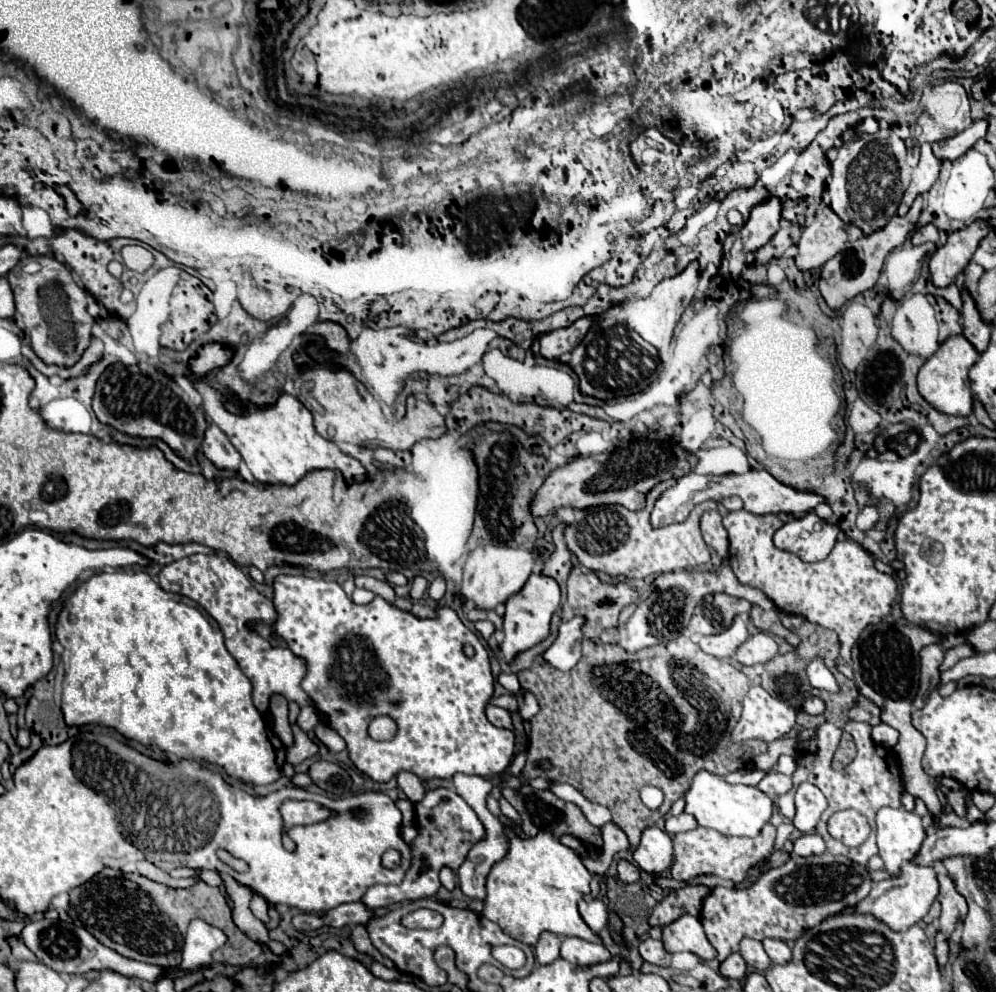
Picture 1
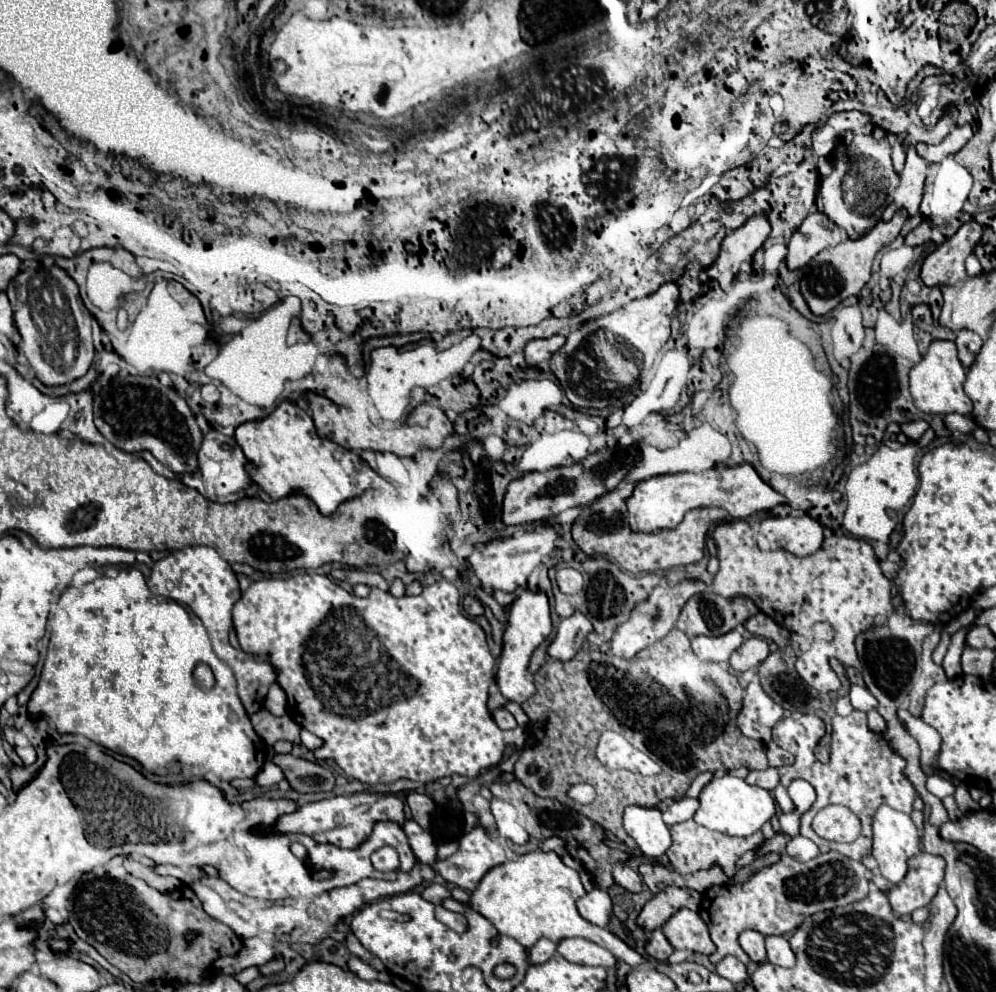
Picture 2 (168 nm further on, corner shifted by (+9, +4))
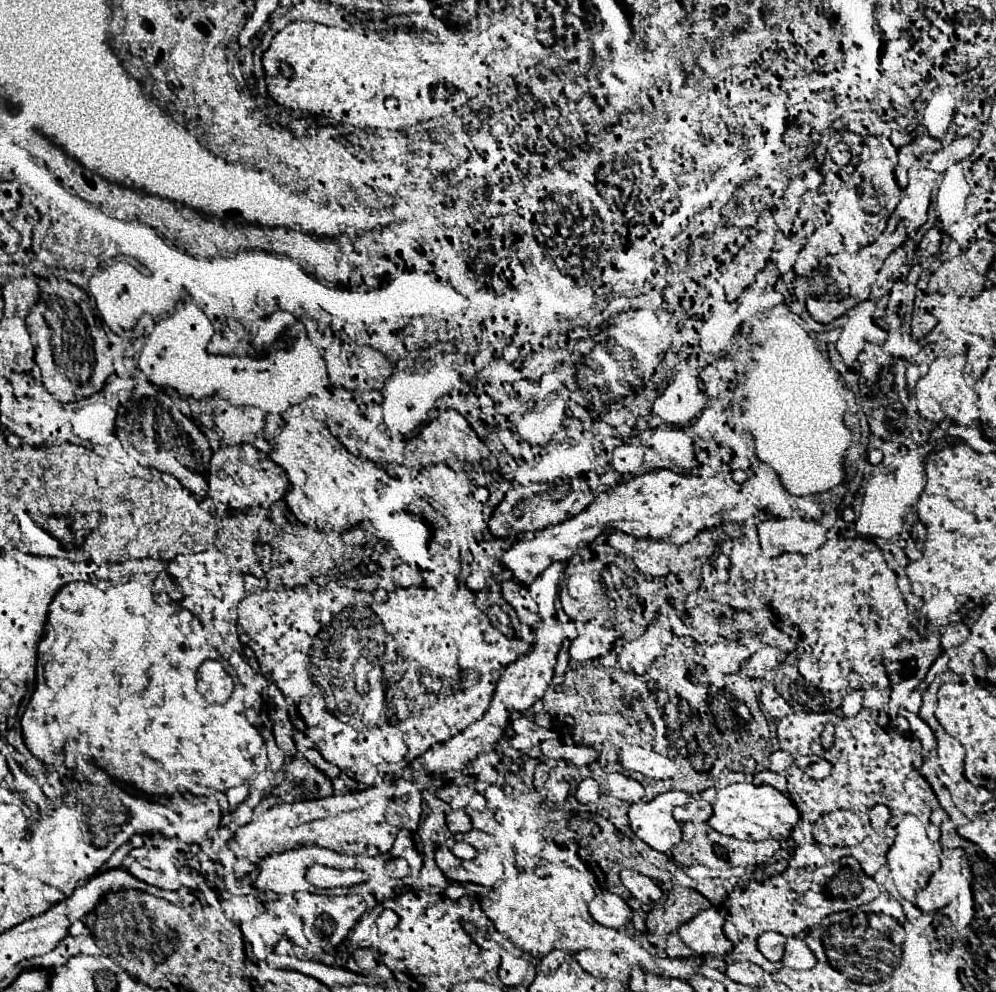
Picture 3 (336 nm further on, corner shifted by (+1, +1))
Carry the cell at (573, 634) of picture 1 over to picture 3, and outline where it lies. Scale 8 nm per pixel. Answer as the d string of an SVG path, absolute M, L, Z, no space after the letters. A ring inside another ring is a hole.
M587 620L583 630L569 642L567 656L579 664L599 658L611 648L615 638L617 638L617 632L613 628L601 626L595 620Z

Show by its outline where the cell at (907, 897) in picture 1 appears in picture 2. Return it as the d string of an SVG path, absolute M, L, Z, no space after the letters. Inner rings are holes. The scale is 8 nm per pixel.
M919 853L909 861L909 873L901 885L889 891L889 903L893 911L909 915L919 907L927 907L935 897L945 875L945 859L931 853Z

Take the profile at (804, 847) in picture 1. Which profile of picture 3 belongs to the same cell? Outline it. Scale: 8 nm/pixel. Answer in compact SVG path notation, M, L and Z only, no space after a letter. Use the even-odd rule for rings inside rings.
M801 844L795 848L795 852L789 858L789 864L795 868L817 868L823 864L823 856L815 844Z

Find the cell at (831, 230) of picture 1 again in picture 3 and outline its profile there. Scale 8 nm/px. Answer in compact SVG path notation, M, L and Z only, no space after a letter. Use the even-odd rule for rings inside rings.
M819 224L815 228L815 232L809 236L807 244L801 246L801 250L797 252L795 256L795 264L793 264L793 270L797 274L805 274L811 270L811 266L825 254L837 254L845 250L845 244L841 240L841 236L827 224Z

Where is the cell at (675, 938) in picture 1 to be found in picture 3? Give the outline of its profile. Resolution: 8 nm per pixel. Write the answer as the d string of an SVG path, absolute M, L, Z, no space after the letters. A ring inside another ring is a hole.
M705 908L677 928L677 938L695 954L727 954L731 942L723 936L723 920L713 908Z

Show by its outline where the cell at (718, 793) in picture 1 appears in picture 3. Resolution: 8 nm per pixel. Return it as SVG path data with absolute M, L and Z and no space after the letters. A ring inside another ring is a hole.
M749 782L731 784L717 790L715 800L711 802L713 816L709 818L709 826L721 834L739 838L739 840L763 840L763 838L781 838L791 826L797 824L797 808L793 802L783 796L783 792L771 786L755 786Z

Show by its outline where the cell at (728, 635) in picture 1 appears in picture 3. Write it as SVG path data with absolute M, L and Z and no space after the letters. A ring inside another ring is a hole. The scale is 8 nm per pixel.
M709 644L705 646L705 660L717 672L737 672L741 662L749 658L747 646L727 646L727 644Z

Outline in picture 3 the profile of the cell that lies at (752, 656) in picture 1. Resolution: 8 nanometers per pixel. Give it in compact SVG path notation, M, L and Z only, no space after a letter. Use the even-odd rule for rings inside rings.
M763 646L761 650L757 650L755 654L751 654L751 656L743 662L741 672L743 672L747 678L759 678L763 672L775 670L775 666L777 666L777 660L775 660L771 648Z

